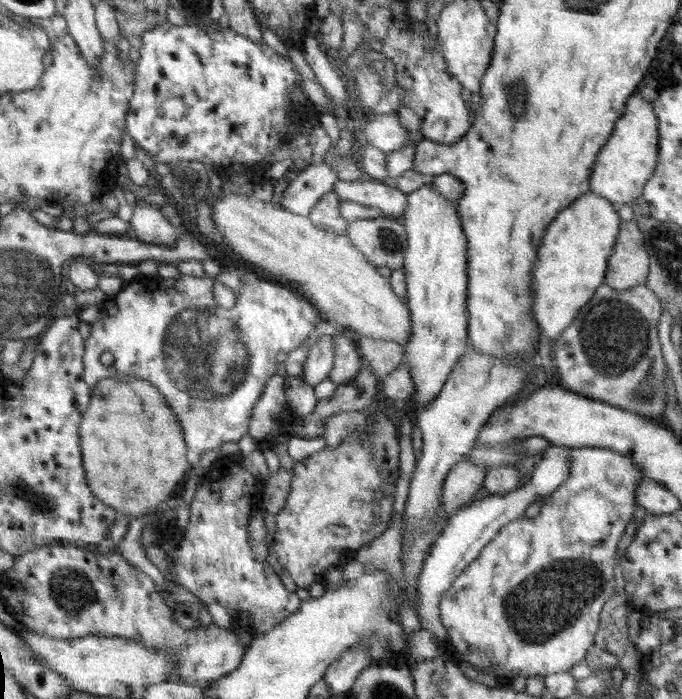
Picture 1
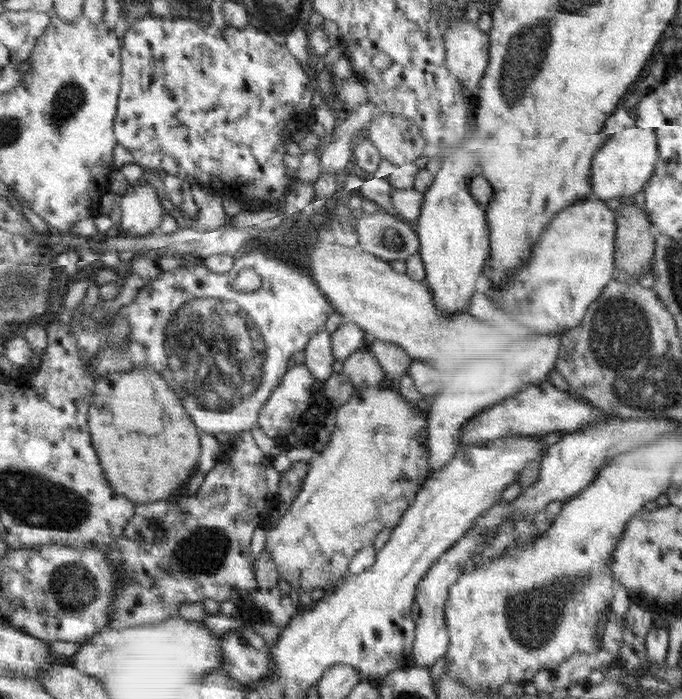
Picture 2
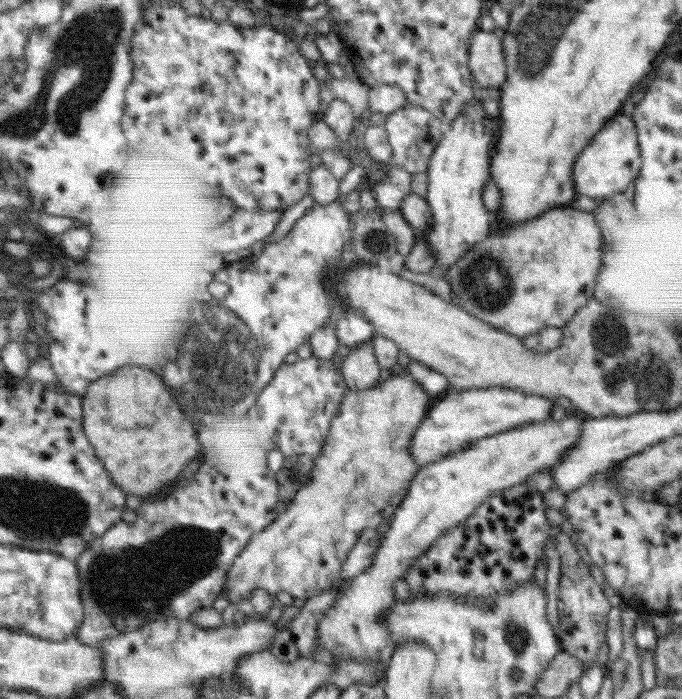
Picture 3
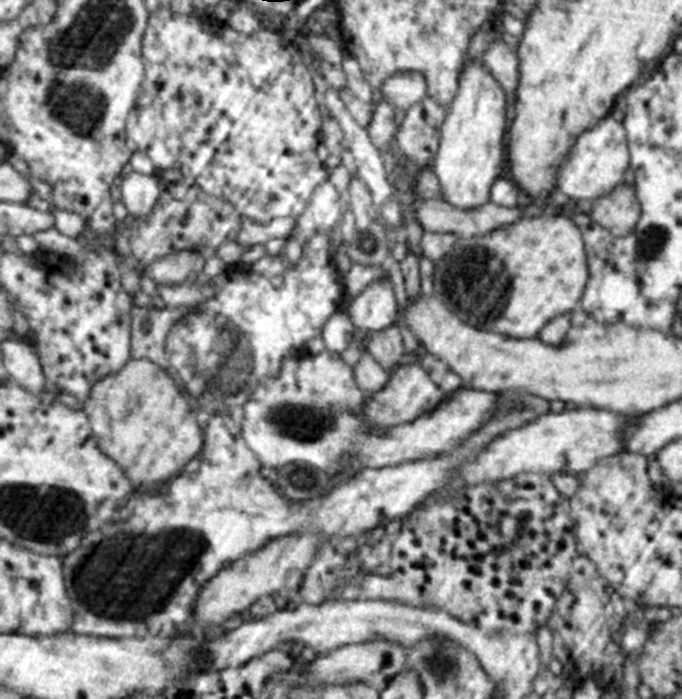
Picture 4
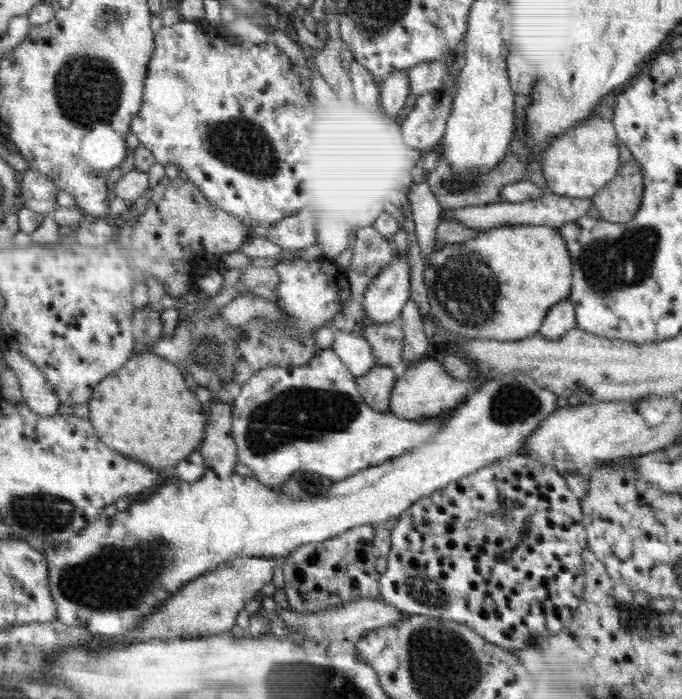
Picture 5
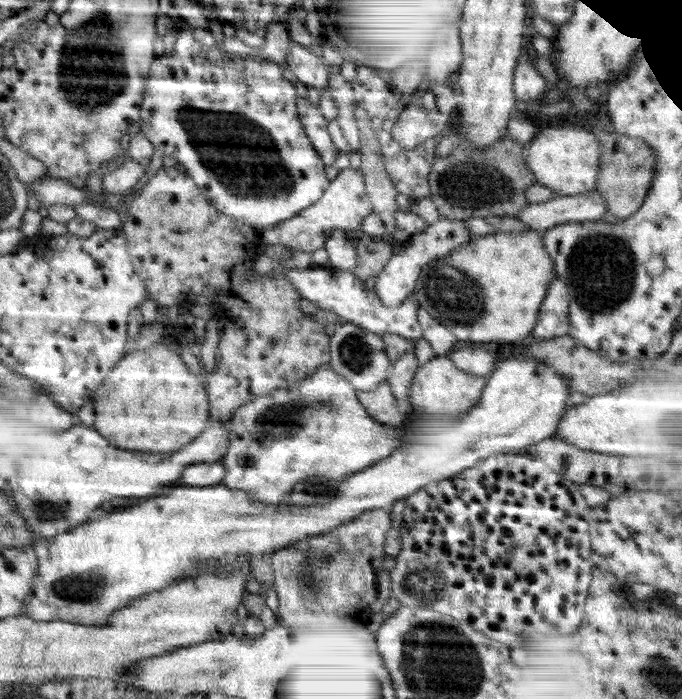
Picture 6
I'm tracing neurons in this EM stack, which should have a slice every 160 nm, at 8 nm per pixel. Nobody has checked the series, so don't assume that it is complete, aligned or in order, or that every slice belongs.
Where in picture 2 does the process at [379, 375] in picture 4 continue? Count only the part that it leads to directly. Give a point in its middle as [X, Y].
[363, 369]

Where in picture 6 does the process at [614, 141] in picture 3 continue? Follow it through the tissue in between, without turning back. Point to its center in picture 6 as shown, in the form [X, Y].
[568, 159]

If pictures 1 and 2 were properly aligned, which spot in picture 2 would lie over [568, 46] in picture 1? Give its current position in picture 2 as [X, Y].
[560, 48]

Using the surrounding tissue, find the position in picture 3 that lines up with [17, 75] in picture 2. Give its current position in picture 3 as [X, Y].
[25, 73]

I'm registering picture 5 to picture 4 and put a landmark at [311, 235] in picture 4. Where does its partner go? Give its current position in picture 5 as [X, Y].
[311, 235]

